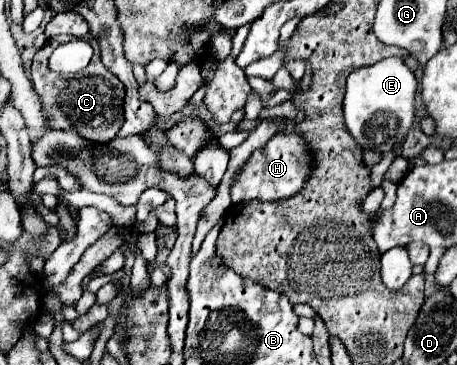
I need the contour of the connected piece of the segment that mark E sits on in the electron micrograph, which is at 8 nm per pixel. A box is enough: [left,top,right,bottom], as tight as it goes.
[344,56,418,152]

